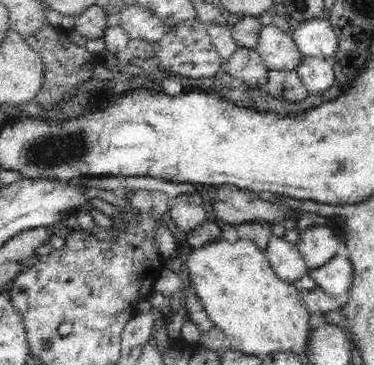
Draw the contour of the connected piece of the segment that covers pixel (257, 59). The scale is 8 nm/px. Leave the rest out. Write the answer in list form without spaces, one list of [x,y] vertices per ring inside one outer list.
[[[237,48],[227,61],[222,62],[222,70],[242,79],[249,88],[263,88],[270,69],[256,48]]]

